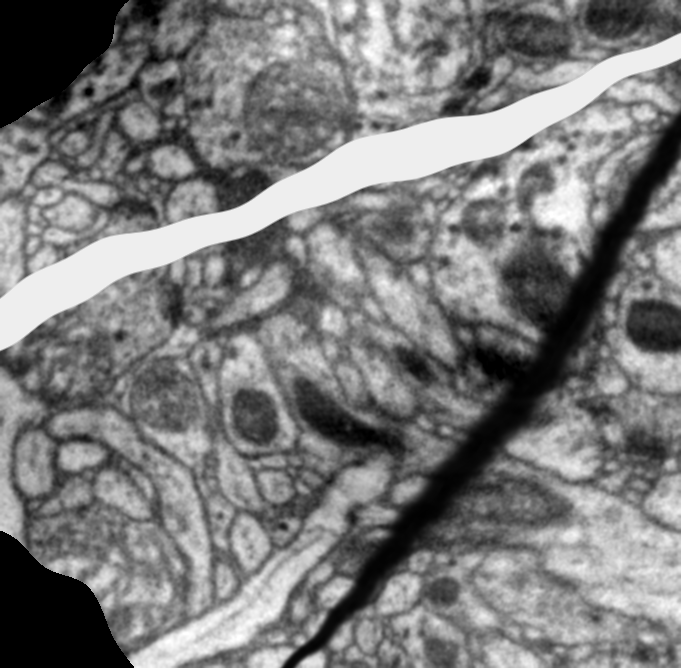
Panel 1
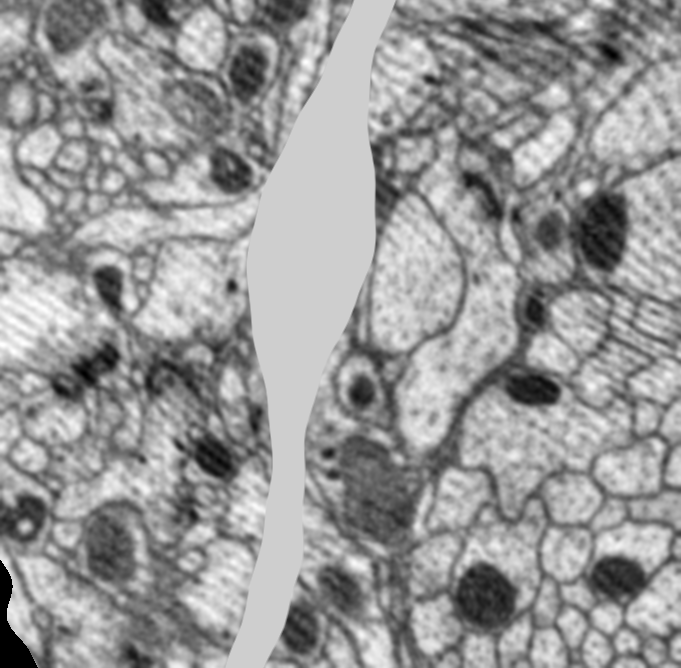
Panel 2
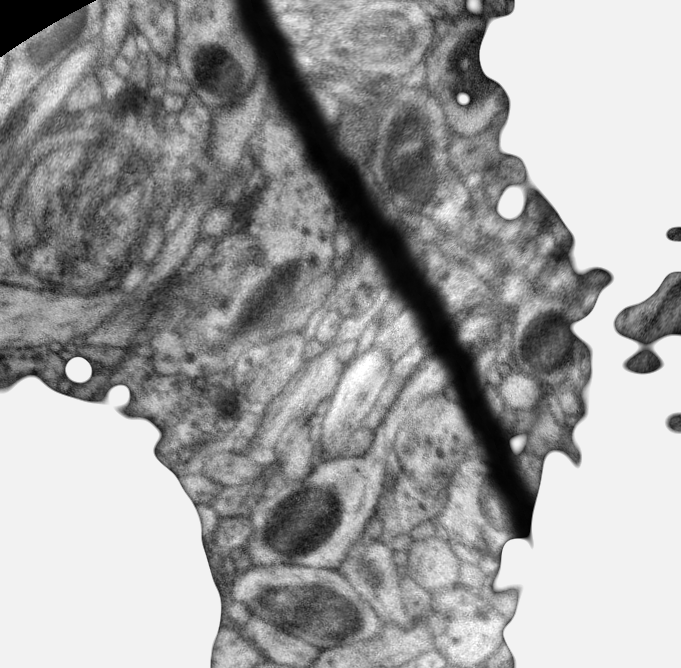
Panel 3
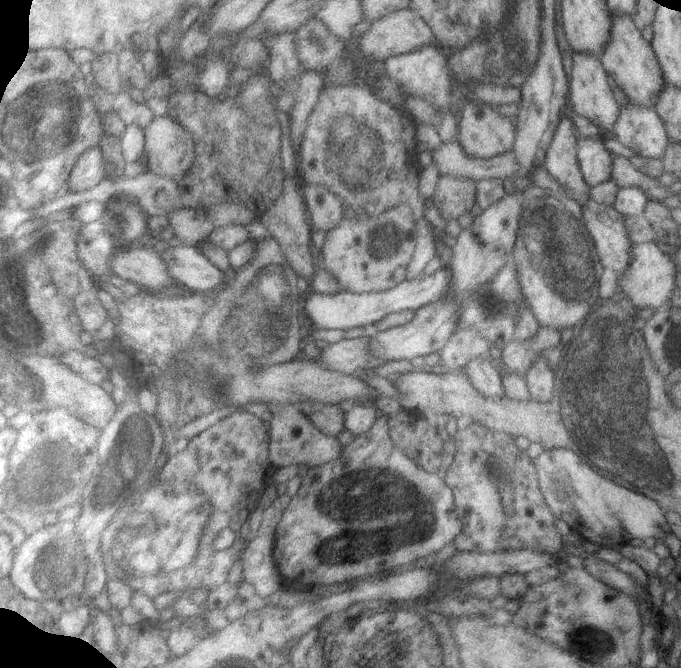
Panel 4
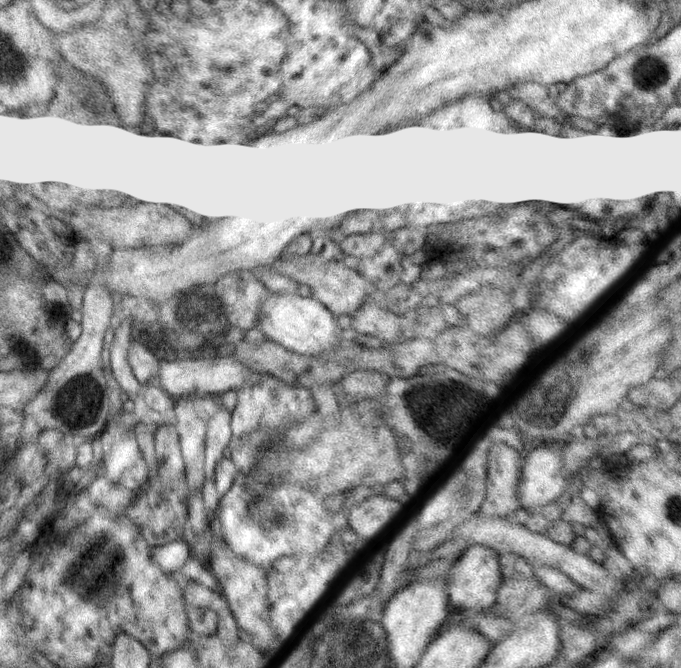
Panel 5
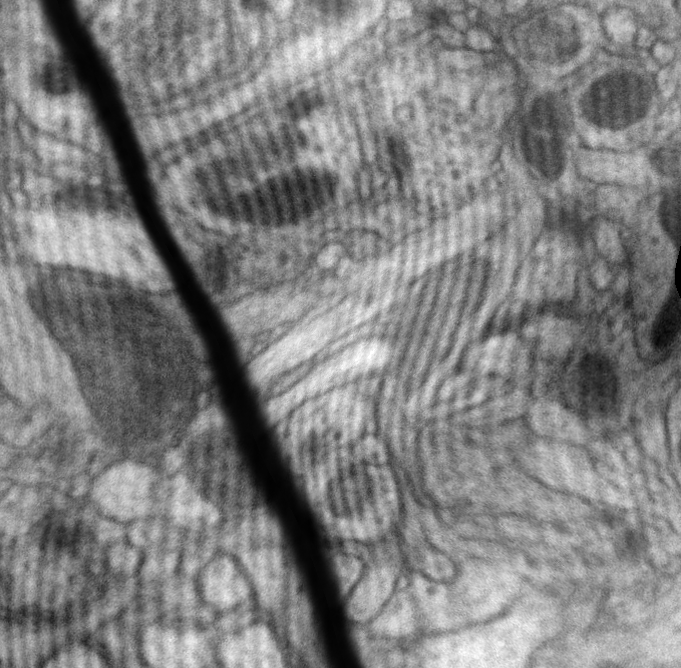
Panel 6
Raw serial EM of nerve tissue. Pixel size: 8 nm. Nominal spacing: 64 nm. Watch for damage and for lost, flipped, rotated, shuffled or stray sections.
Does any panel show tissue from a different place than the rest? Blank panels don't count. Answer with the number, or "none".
2

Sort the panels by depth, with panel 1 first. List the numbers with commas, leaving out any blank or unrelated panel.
1, 4, 6, 3, 5

